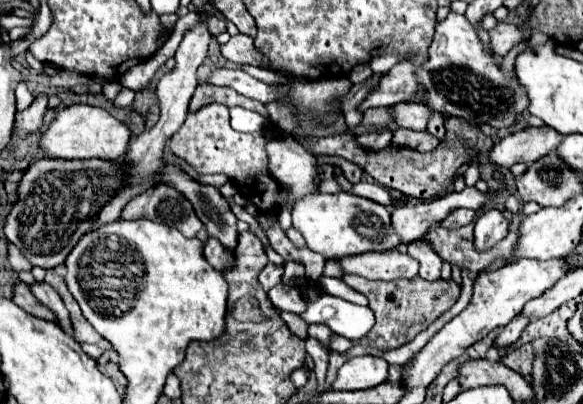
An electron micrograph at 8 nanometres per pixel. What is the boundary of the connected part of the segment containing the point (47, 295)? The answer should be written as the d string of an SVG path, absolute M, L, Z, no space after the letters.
M32 283L32 285L30 285L30 291L34 293L34 297L36 297L40 303L44 303L46 307L50 307L50 309L56 313L56 317L60 319L60 327L62 327L68 335L72 335L72 323L70 323L68 311L66 311L60 295L58 295L48 283Z

